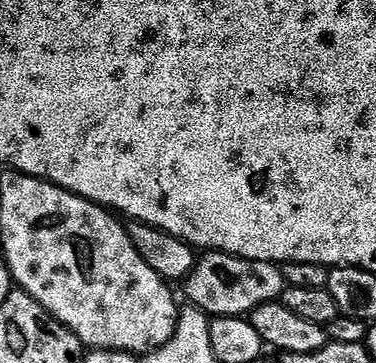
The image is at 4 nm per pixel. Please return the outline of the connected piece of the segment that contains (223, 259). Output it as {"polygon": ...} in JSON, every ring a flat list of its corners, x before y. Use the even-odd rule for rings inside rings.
{"polygon":[[221,251,201,254,195,269,182,283,184,295,188,298,185,300,210,317,251,316,258,305,277,302,283,296,285,286,284,272,277,264,223,255]]}

